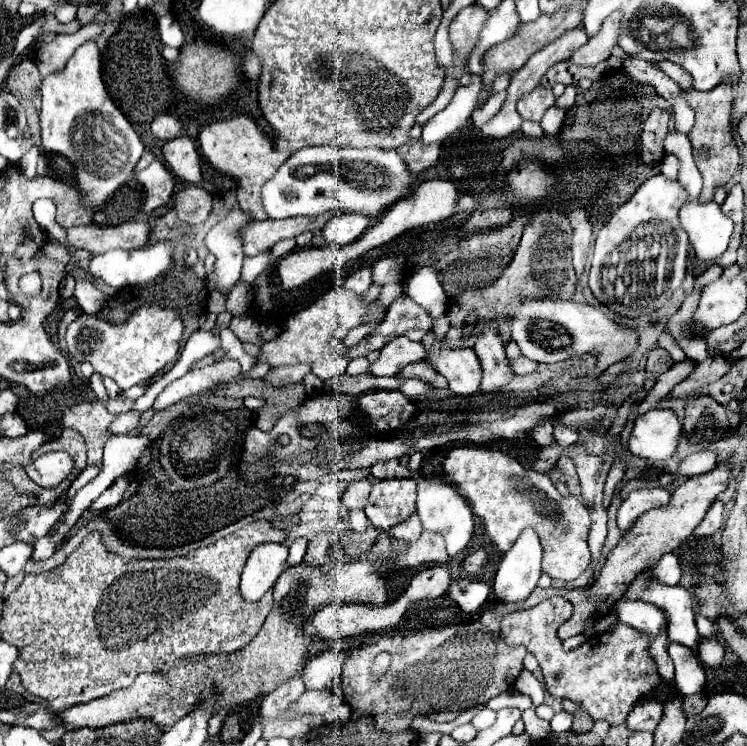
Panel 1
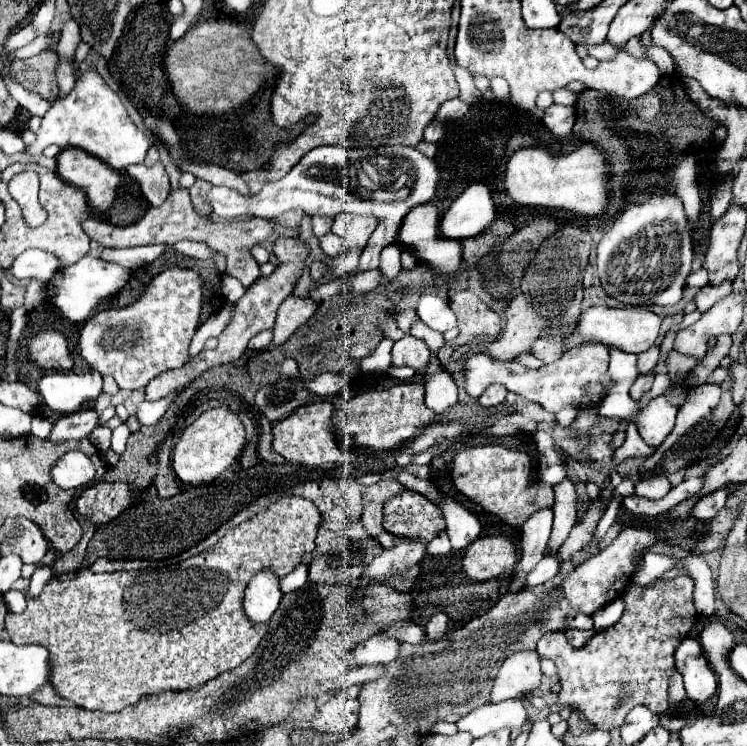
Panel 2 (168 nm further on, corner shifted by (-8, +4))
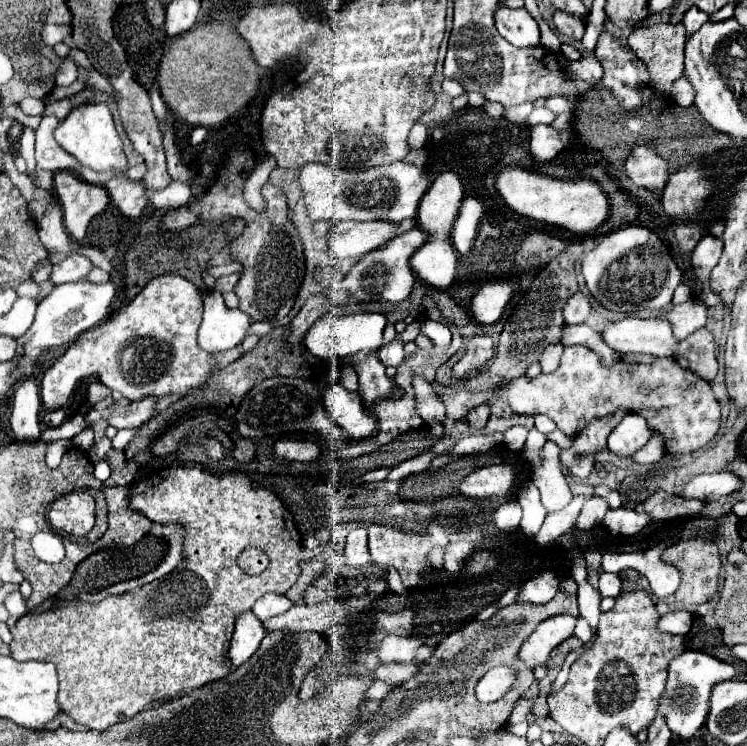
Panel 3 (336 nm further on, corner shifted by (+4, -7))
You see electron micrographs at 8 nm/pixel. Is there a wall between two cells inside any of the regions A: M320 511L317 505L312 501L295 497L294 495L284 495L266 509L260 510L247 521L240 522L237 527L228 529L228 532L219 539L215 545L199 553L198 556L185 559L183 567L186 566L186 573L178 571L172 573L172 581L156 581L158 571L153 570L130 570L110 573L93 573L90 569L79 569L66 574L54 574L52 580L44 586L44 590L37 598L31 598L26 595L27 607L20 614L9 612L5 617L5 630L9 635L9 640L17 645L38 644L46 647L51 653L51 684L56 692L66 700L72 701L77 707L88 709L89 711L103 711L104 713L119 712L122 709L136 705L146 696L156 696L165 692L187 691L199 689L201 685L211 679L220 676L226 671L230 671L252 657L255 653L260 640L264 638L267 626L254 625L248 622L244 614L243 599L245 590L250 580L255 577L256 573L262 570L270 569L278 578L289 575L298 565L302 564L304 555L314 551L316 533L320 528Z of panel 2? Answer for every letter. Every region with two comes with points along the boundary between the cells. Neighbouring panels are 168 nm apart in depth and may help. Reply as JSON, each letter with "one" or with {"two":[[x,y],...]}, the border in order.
{"A":"one"}

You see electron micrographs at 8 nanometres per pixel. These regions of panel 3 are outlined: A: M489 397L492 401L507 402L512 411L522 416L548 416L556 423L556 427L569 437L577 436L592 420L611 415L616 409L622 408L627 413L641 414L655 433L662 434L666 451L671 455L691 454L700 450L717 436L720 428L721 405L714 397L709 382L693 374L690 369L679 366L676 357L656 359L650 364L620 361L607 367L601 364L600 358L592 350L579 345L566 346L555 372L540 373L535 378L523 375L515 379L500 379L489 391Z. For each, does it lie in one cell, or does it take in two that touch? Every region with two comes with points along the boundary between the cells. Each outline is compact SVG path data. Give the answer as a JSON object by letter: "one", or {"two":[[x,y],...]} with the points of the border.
{"A":"one"}

